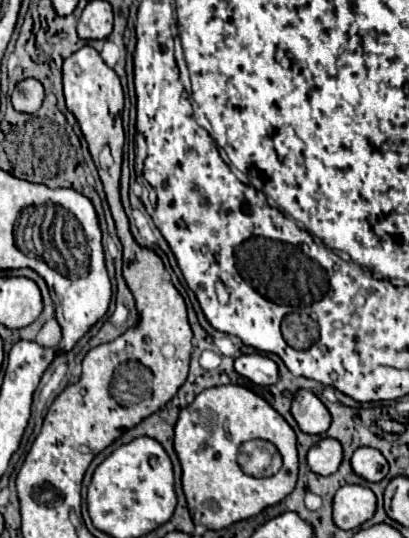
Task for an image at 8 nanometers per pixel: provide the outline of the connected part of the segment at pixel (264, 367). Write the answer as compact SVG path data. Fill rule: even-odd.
M244 354L234 360L234 368L240 376L258 386L272 386L278 382L278 366L274 360L260 354Z

